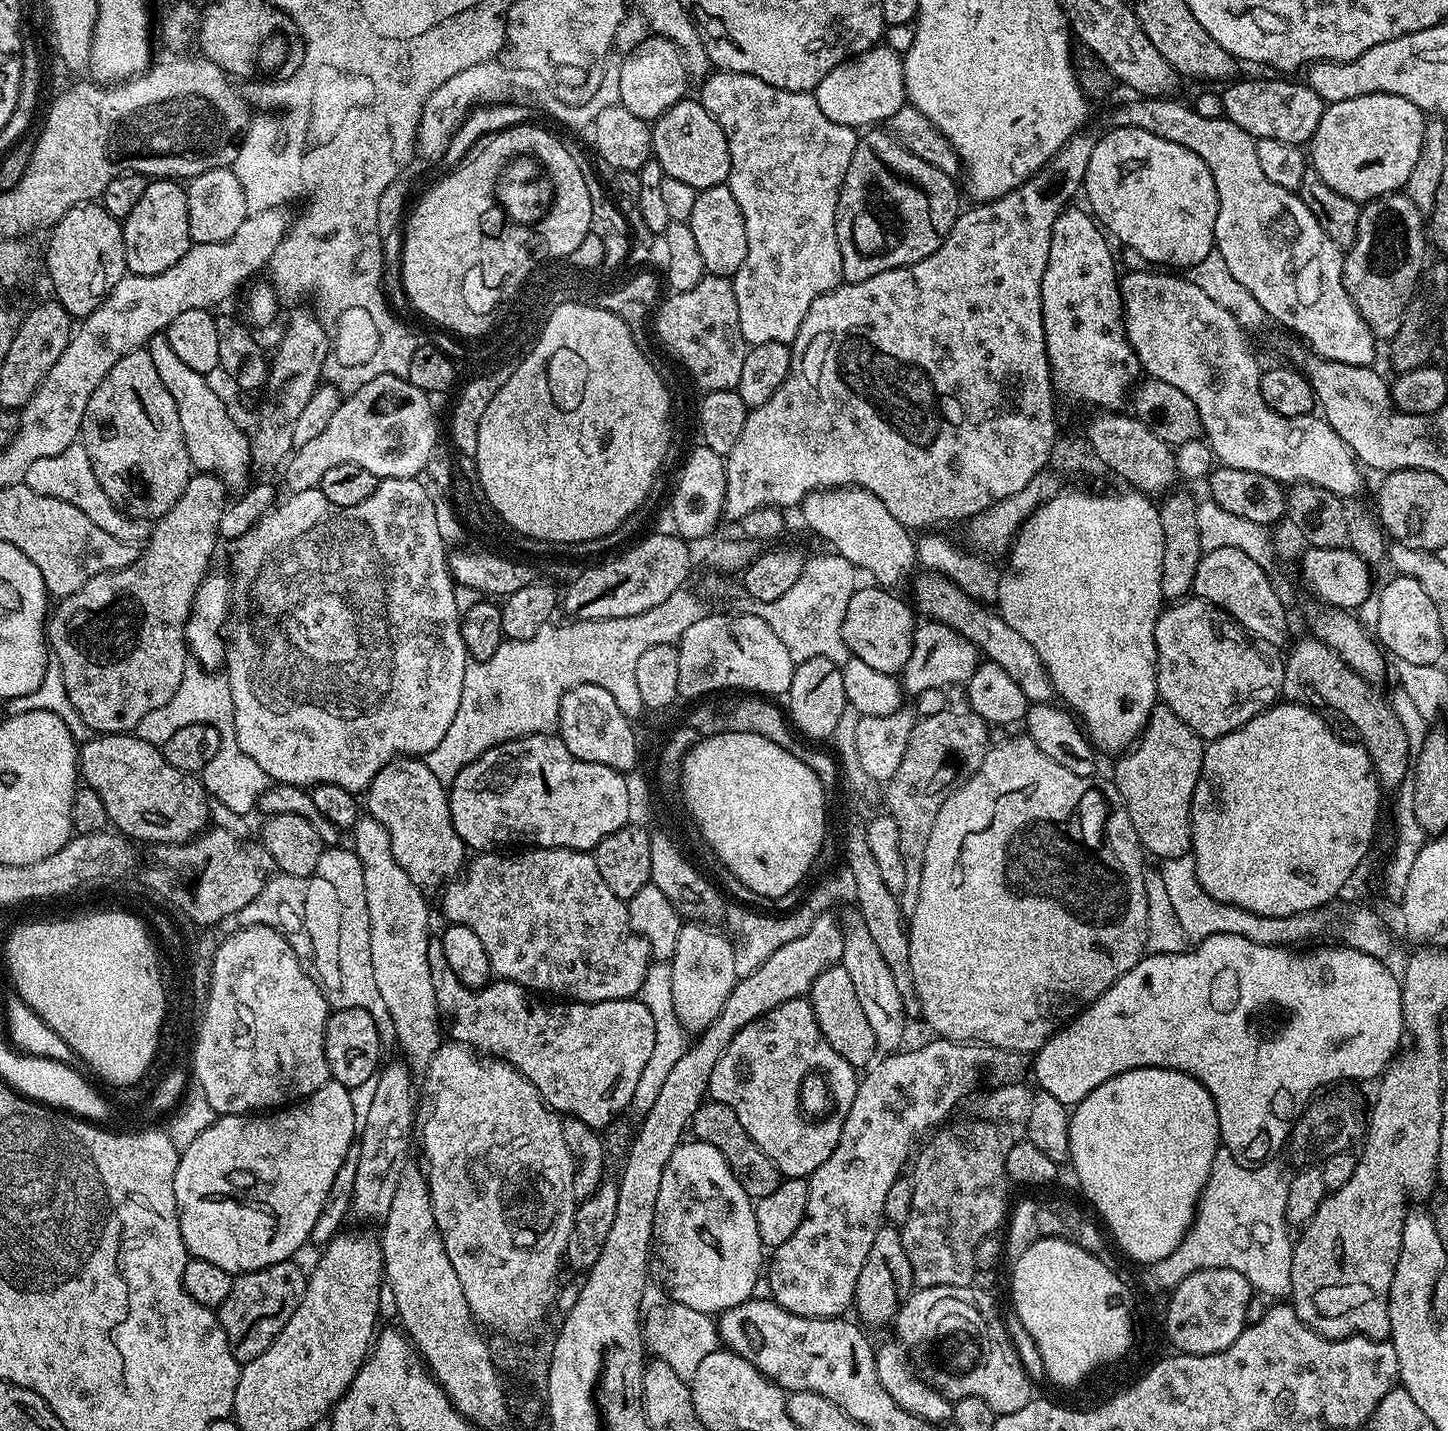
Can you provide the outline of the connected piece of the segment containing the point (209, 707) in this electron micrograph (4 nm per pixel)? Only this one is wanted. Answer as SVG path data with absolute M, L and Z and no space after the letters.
M189 663L182 674L182 682L178 682L178 690L174 690L174 698L166 702L166 706L158 706L158 710L150 710L142 722L138 722L135 735L141 736L146 742L163 746L166 738L170 738L182 726L191 724L209 724L218 730L220 745L218 754L206 762L202 773L202 783L213 801L216 800L228 812L233 812L236 818L246 818L253 811L257 811L260 799L270 786L266 770L254 762L238 746L238 738L234 730L234 702L230 698L230 686L223 675L212 670L205 670L199 663Z

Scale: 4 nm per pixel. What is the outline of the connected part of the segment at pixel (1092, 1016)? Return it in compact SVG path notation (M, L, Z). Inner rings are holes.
M1214 934L1197 943L1191 950L1178 954L1145 955L1122 978L1103 992L1089 1004L1079 1016L1072 1017L1060 1031L1055 1032L1041 1046L1034 1056L1034 1072L1036 1080L1043 1091L1049 1092L1058 1102L1069 1106L1079 1104L1090 1090L1102 1086L1110 1078L1135 1068L1173 1068L1175 1072L1185 1072L1198 1081L1214 1098L1214 1106L1218 1114L1220 1142L1226 1151L1239 1160L1241 1164L1259 1166L1271 1161L1280 1147L1285 1147L1290 1136L1290 1125L1308 1107L1317 1095L1316 1090L1323 1084L1332 1084L1335 1080L1372 1080L1383 1073L1384 1069L1397 1059L1401 1051L1400 1043L1405 1043L1404 1019L1402 1018L1402 998L1400 997L1401 981L1387 968L1385 961L1370 954L1360 953L1356 949L1345 946L1338 948L1320 948L1309 956L1299 956L1291 947L1278 945L1258 945L1237 934Z

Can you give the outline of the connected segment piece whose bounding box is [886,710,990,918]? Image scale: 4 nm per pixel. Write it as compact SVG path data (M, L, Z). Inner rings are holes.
M971 710L921 715L912 727L898 770L894 770L891 780L887 781L886 812L898 822L898 850L902 850L902 866L906 866L906 886L902 886L898 896L905 917L910 918L918 906L926 842L930 842L930 830L934 830L934 818L938 818L942 802L982 766L982 758L986 758L990 747L988 731L988 721Z

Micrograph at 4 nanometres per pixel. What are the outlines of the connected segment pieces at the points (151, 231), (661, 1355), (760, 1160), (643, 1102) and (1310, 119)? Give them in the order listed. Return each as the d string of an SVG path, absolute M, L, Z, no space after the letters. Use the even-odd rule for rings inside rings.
M152 178L146 194L122 221L124 229L124 263L134 276L153 276L170 270L193 245L190 218L187 214L187 191L183 183L172 178Z
M675 1302L663 1303L656 1304L649 1312L647 1309L643 1313L644 1343L650 1346L651 1355L655 1359L666 1362L666 1366L671 1366L674 1374L678 1374L678 1378L690 1382L702 1358L706 1358L706 1354L715 1352L721 1347L717 1321L707 1312L690 1310L690 1306L682 1306Z
M711 1102L701 1104L700 1109L692 1115L690 1132L695 1139L714 1146L714 1150L718 1150L722 1158L726 1158L734 1178L738 1178L742 1190L746 1190L746 1194L752 1197L753 1201L766 1198L766 1194L778 1190L782 1174L776 1169L775 1162L754 1142L750 1129L742 1126L733 1105Z
M656 962L648 969L644 976L644 985L640 988L638 998L654 1014L654 1051L646 1062L646 1067L642 1069L642 1074L638 1077L638 1086L634 1090L634 1098L630 1105L631 1111L637 1112L637 1117L644 1117L654 1106L658 1099L658 1093L662 1090L662 1085L666 1082L670 1070L674 1070L674 1062L682 1058L684 1051L690 1047L689 1033L684 1031L684 1024L678 1018L674 1010L674 990L672 989L672 966L668 962Z
M1276 78L1276 79L1280 79L1280 80L1240 80L1240 79L1237 79L1235 82L1232 82L1232 83L1237 82L1237 84L1230 85L1228 89L1226 90L1223 89L1223 92L1222 92L1222 95L1224 97L1224 119L1229 120L1230 122L1234 122L1234 126L1242 126L1242 130L1246 130L1246 134L1255 136L1257 140L1277 140L1278 142L1286 142L1287 144L1295 144L1297 146L1307 145L1309 141L1311 141L1312 135L1314 134L1314 130L1318 130L1318 122L1322 122L1322 114L1324 113L1324 109L1326 107L1325 102L1322 98L1318 98L1318 94L1315 92L1315 90L1308 87L1305 83L1300 82L1300 84L1294 84L1292 82L1286 81L1286 80L1289 80L1286 78Z

